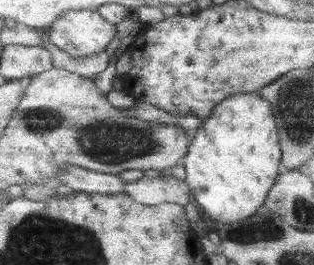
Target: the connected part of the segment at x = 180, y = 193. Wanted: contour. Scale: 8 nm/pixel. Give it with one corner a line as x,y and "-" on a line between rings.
172,175
163,178
144,177
132,184
127,184
125,193
137,199
137,202
149,206
177,203
187,206
192,203
192,187
186,180
179,180

